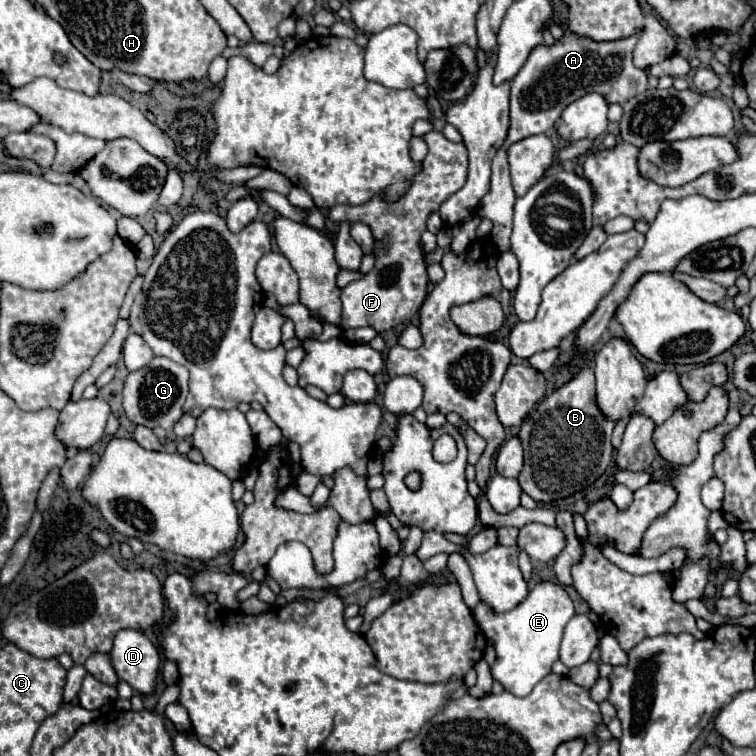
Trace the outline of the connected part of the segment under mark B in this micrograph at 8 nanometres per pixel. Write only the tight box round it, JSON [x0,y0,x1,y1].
[519,368,617,502]

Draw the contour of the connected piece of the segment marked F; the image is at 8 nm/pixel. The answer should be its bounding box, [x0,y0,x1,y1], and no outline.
[329,130,467,332]

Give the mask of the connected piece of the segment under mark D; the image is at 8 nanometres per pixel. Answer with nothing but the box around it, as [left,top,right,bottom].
[109,628,159,694]

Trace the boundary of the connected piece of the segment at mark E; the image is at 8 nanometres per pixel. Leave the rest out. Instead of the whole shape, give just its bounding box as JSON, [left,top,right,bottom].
[473,582,575,696]

